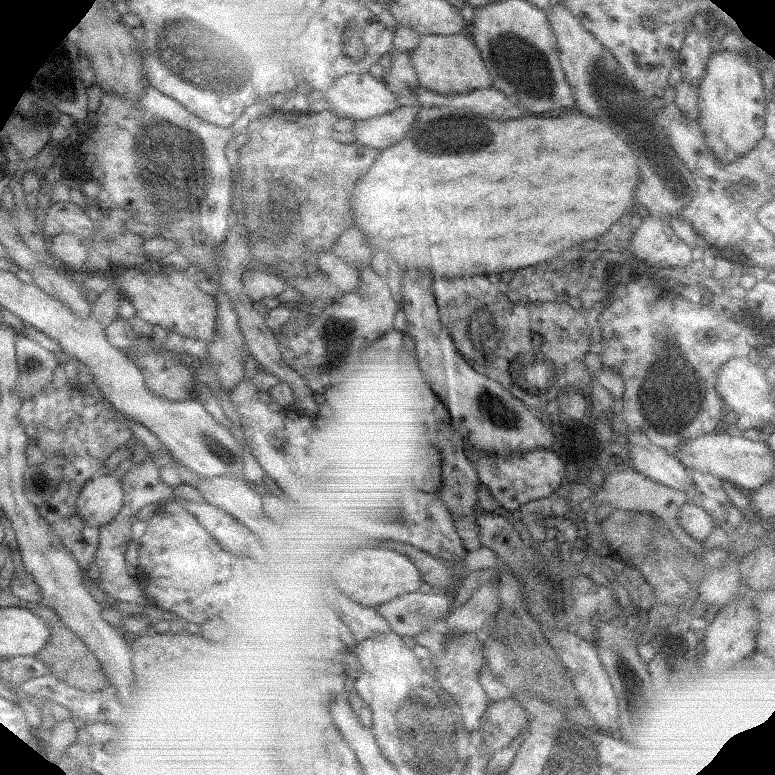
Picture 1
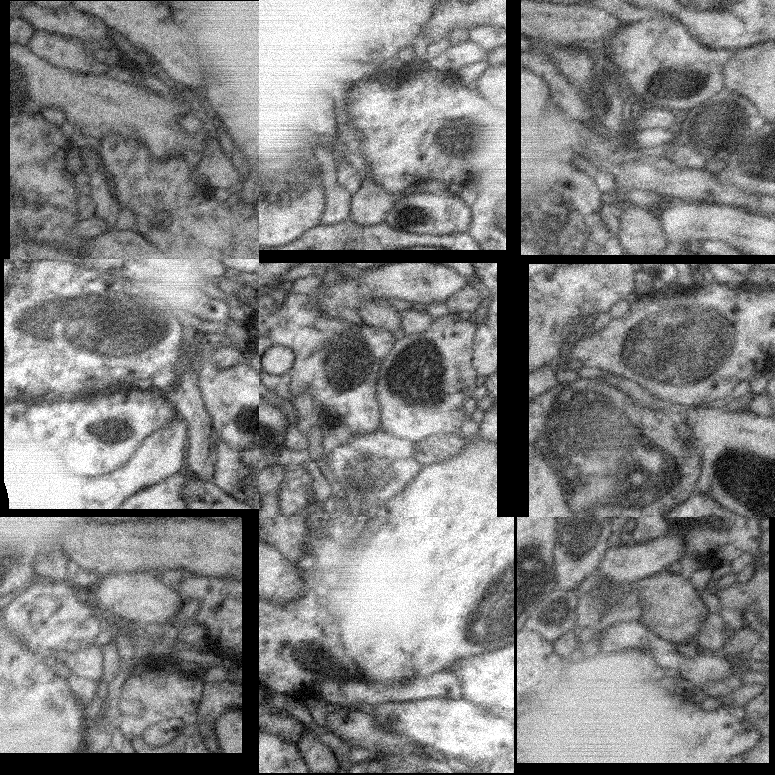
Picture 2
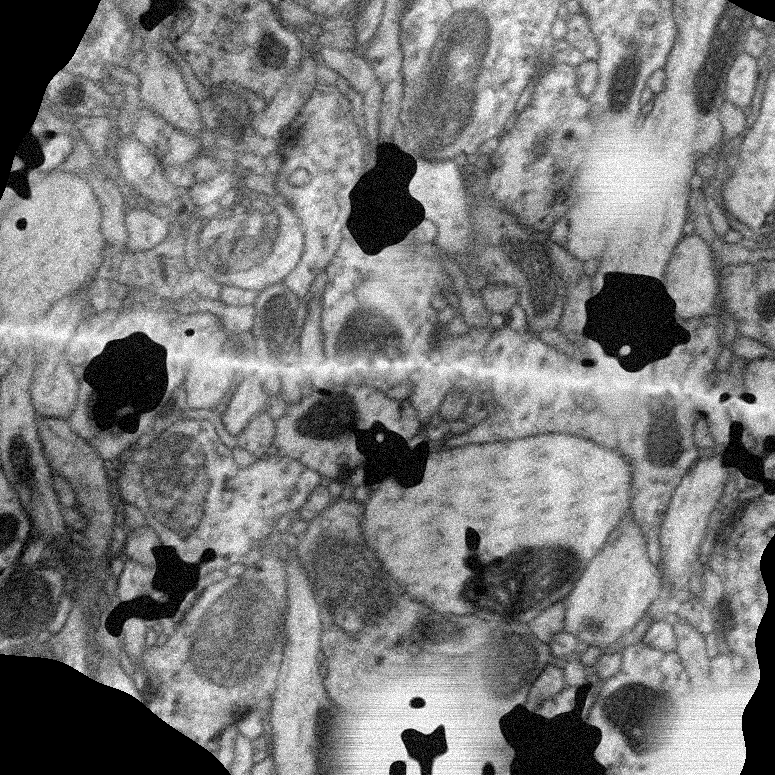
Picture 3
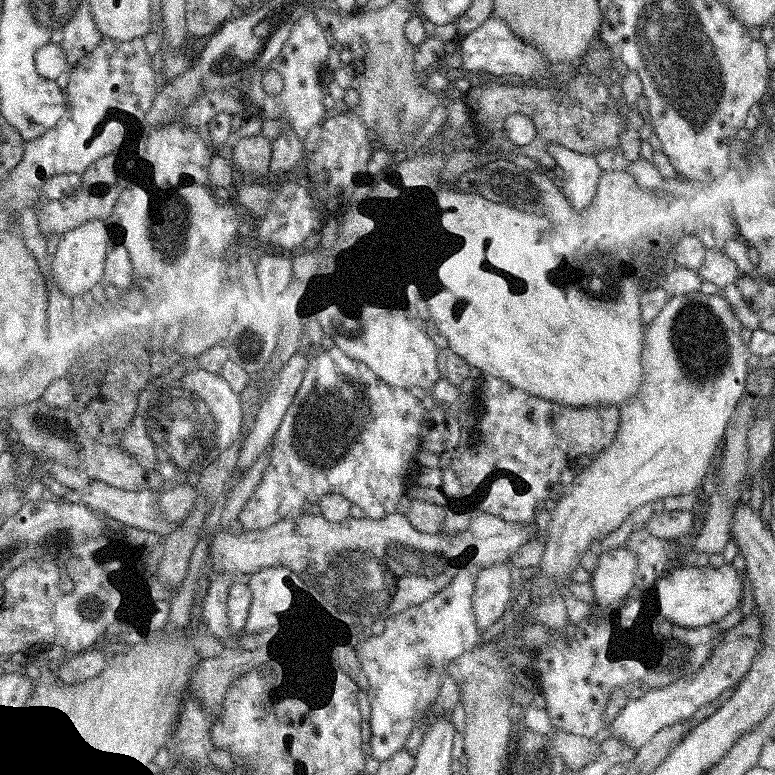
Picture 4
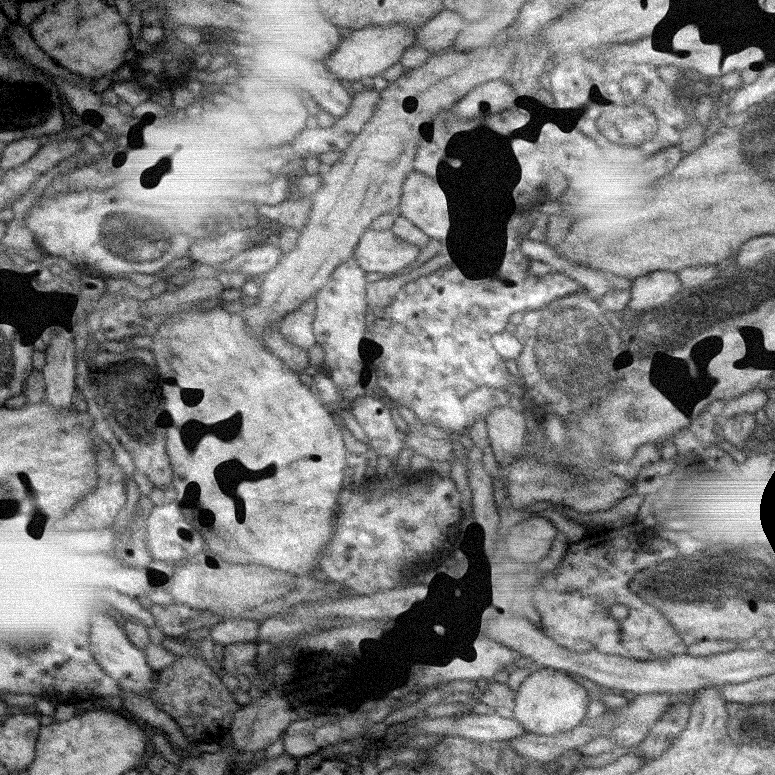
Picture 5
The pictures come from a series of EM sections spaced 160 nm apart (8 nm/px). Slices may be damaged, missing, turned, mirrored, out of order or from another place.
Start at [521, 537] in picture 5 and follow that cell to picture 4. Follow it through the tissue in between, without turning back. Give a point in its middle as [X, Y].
[493, 587]

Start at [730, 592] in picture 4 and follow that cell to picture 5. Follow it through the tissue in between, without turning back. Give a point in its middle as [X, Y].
[547, 702]

